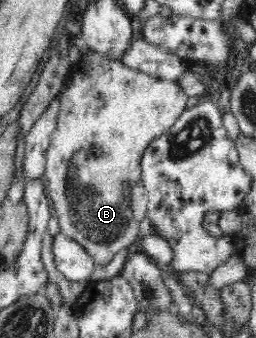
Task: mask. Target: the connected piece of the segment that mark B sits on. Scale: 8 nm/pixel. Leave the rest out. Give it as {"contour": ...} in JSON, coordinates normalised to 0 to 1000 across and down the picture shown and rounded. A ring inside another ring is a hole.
{"contour":[[[422,172],[422,216],[320,216],[313,183],[277,198],[270,249],[227,281],[227,370],[180,453],[180,568],[219,624],[242,695],[316,722],[367,766],[410,787],[477,737],[520,737],[551,660],[574,633],[574,589],[551,547],[547,476],[602,411],[641,399],[727,325],[730,281],[691,243],[508,204],[477,178]]]}

